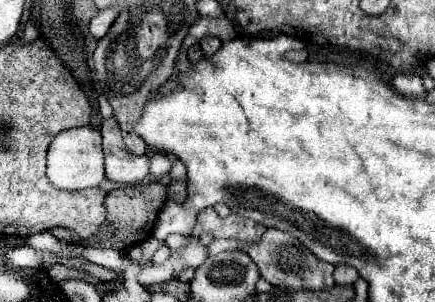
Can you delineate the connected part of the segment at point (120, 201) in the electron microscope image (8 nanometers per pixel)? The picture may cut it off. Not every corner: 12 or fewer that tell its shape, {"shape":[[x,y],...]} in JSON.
{"shape":[[159,182],[123,186],[105,196],[115,234],[85,240],[125,250],[149,238],[167,200]]}

